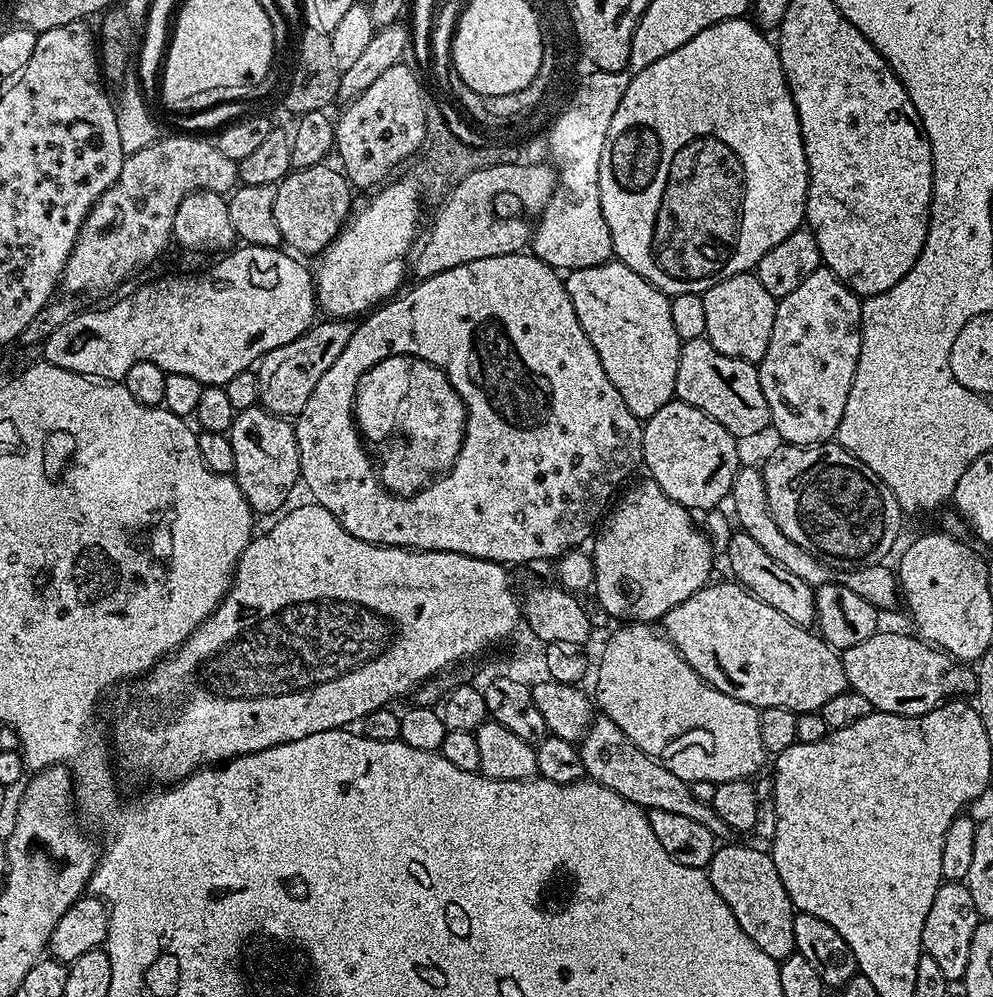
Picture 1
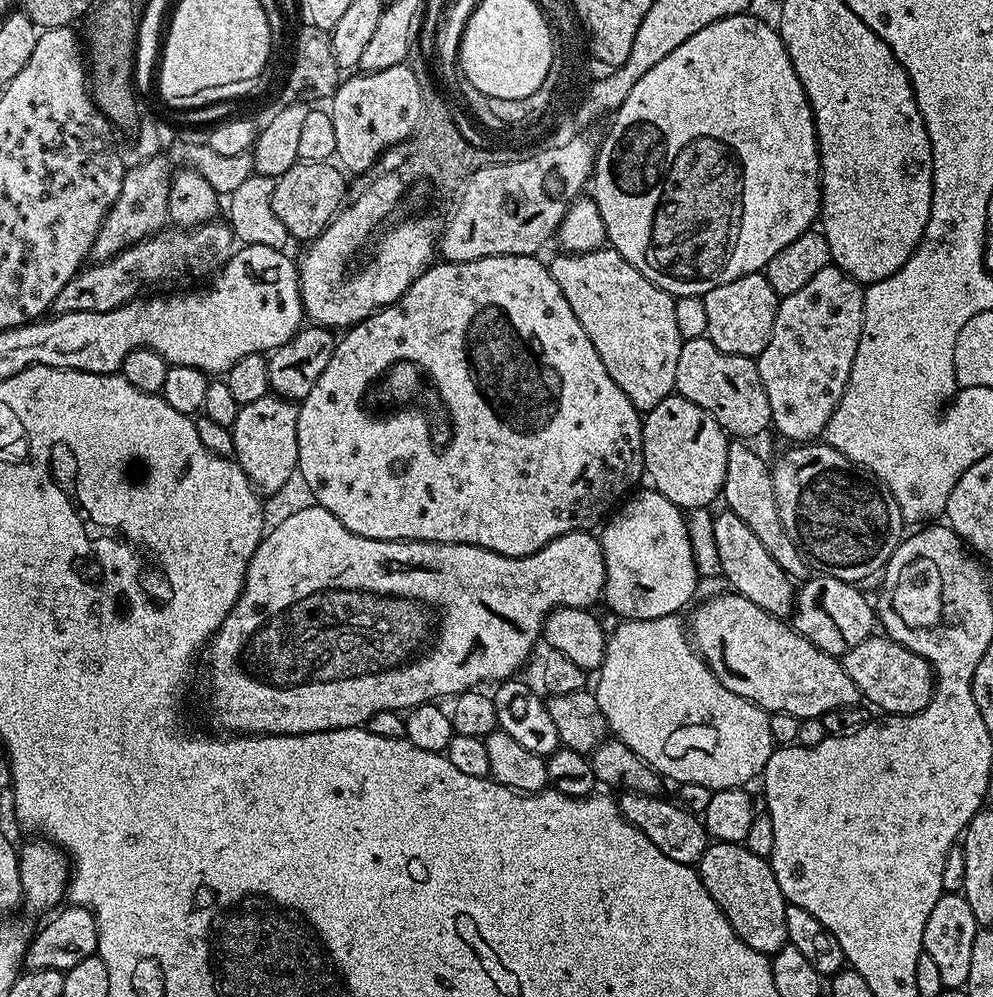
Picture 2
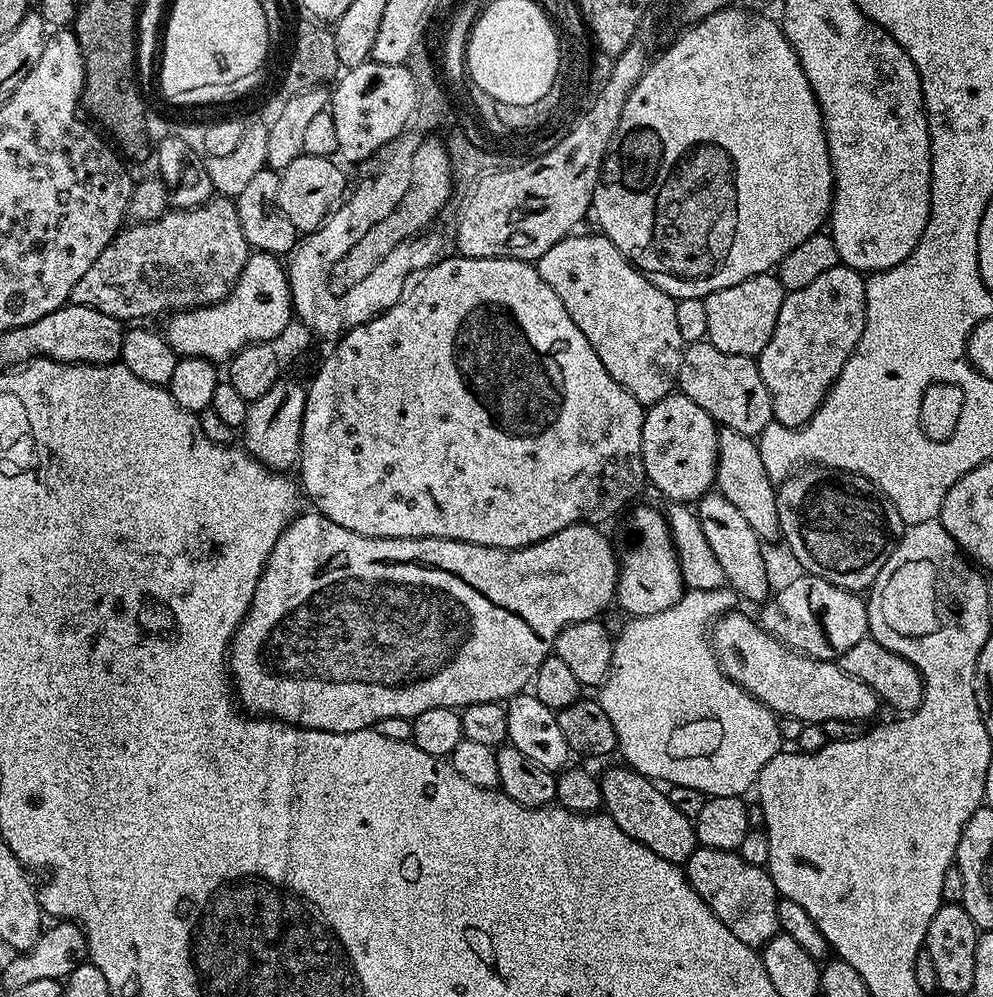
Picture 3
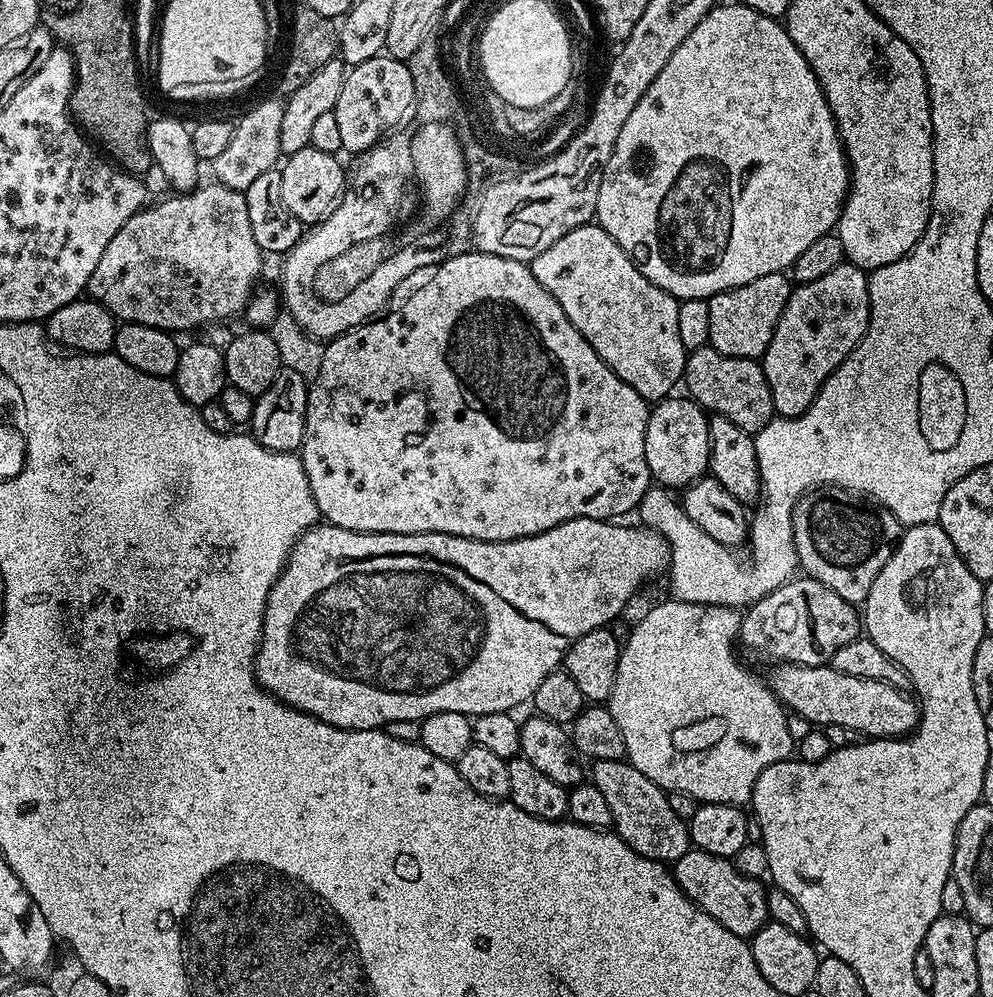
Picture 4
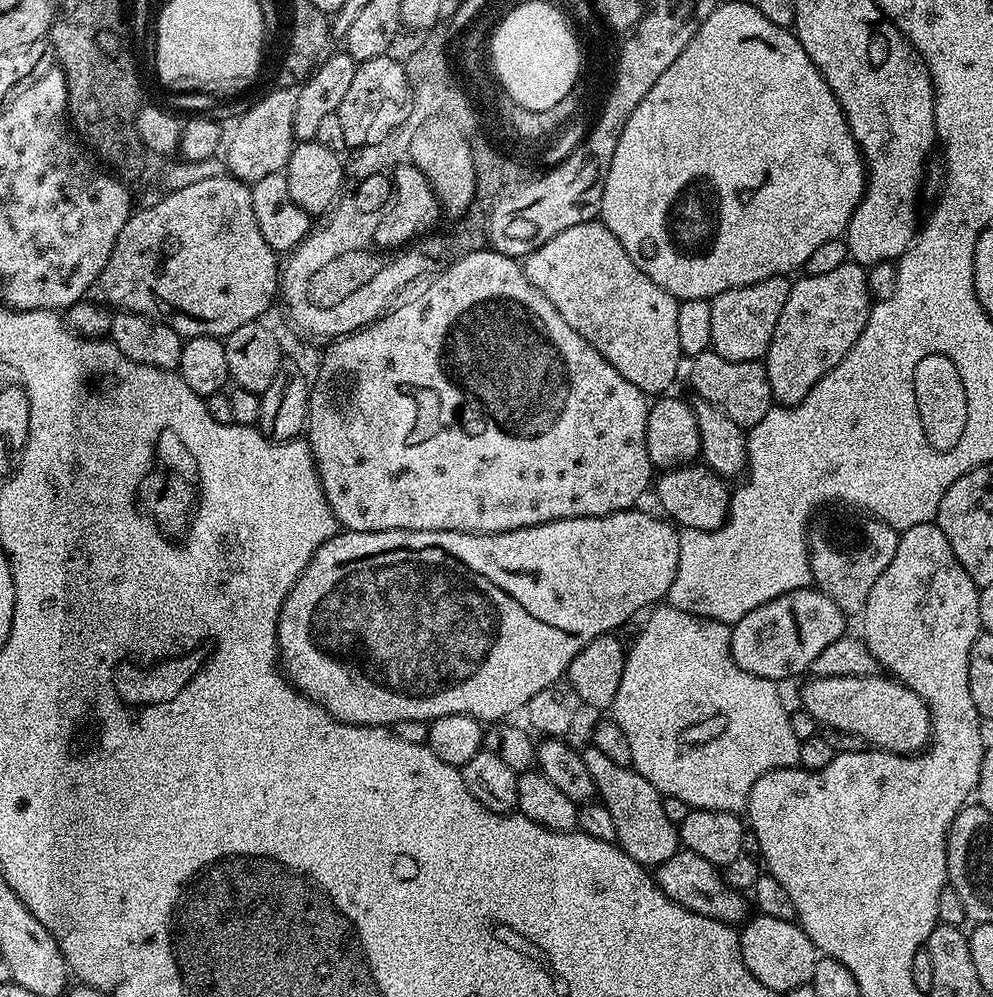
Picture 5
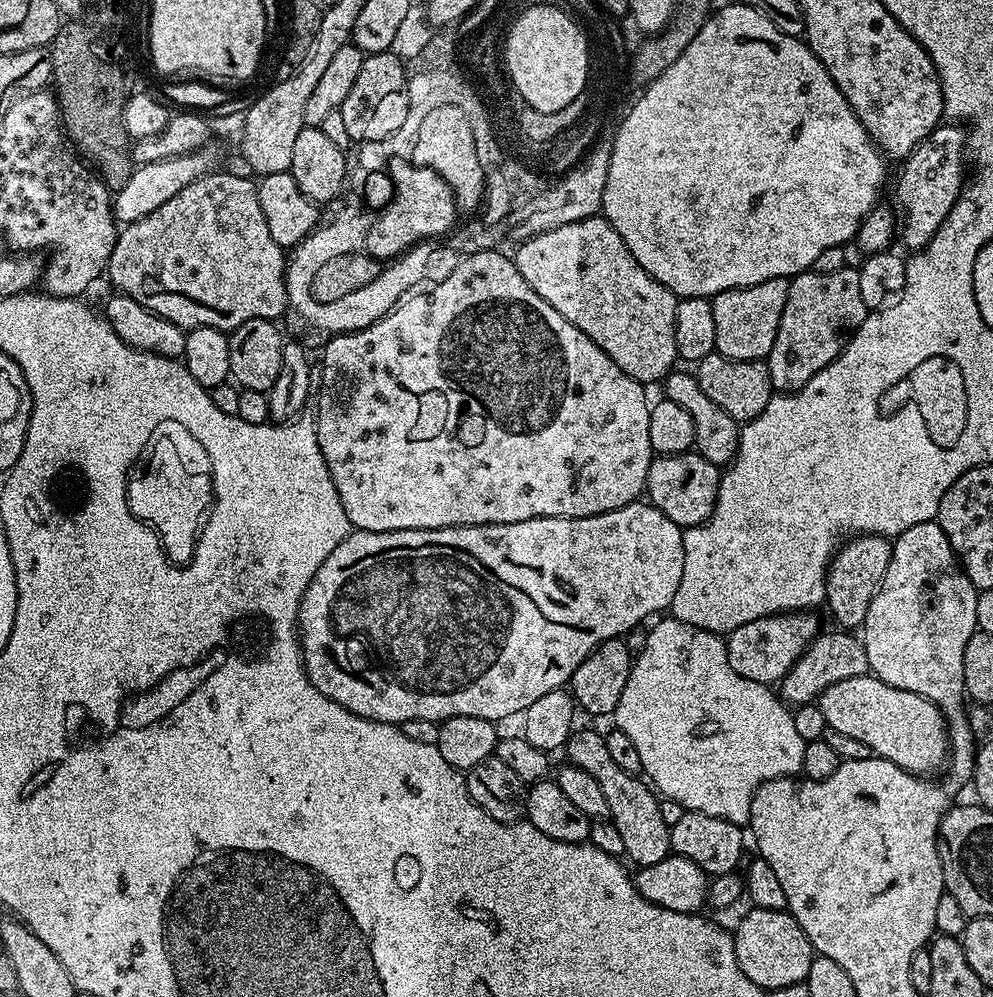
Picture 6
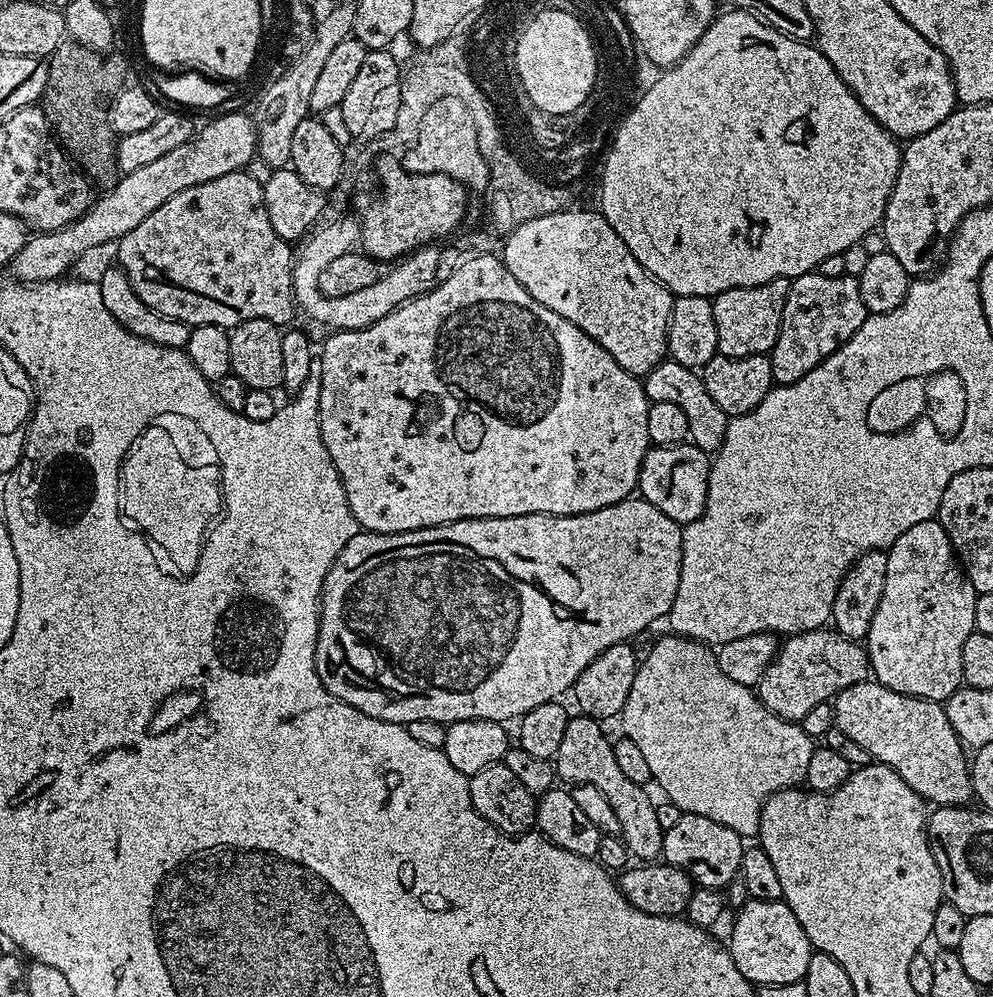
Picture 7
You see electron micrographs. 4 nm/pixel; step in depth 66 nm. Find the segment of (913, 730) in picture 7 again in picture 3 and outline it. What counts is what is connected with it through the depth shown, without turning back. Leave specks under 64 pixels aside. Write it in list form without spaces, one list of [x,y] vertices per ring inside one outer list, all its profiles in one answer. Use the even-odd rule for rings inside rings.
[[[725,611],[724,615],[716,621],[710,632],[710,643],[716,651],[716,660],[720,663],[726,675],[738,686],[742,686],[751,696],[758,698],[777,717],[789,716],[803,720],[805,724],[825,724],[830,718],[842,718],[843,720],[859,720],[868,722],[868,719],[876,712],[878,697],[866,682],[858,682],[846,670],[842,670],[839,663],[831,660],[815,660],[804,656],[788,647],[777,636],[772,636],[764,628],[760,627],[755,619],[743,616],[740,612]]]

